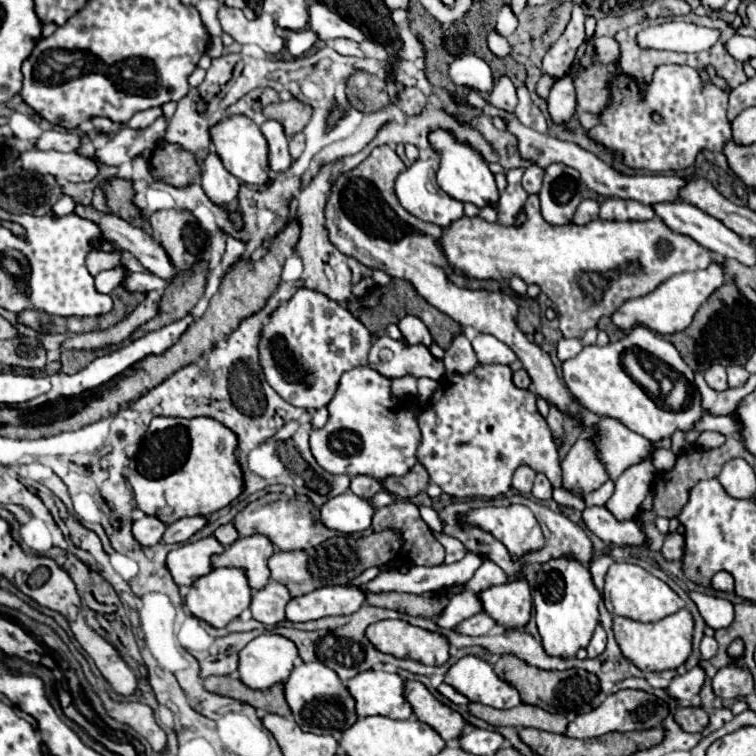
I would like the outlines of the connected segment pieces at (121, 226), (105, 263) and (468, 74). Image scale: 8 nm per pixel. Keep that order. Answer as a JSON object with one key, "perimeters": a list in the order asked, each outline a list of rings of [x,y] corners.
{"perimeters":[[[[79,204],[75,212],[79,216],[89,216],[89,220],[97,220],[97,224],[101,224],[101,230],[105,232],[105,240],[113,240],[113,246],[119,246],[131,252],[151,274],[167,280],[175,278],[177,270],[171,264],[165,248],[159,242],[155,242],[153,236],[147,234],[145,230],[131,226],[119,216],[101,214],[93,206]]],[[[92,250],[89,252],[89,260],[87,260],[89,272],[93,272],[93,276],[97,276],[97,272],[101,272],[101,270],[113,268],[113,264],[117,264],[117,260],[121,260],[119,250],[117,252],[111,252],[111,254]]],[[[475,54],[457,58],[449,66],[449,76],[453,78],[455,84],[473,88],[477,92],[491,92],[493,88],[493,74],[491,74],[489,64]]]]}

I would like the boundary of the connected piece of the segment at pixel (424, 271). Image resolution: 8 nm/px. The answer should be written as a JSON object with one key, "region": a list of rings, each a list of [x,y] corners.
{"region":[[[377,146],[367,160],[363,160],[353,172],[337,178],[331,188],[331,196],[325,208],[325,220],[329,230],[329,240],[337,250],[349,258],[359,260],[367,268],[377,268],[387,272],[391,278],[409,280],[415,290],[437,310],[449,314],[461,326],[471,326],[477,332],[487,332],[505,342],[521,360],[523,368],[533,380],[533,390],[537,396],[551,404],[557,404],[563,412],[577,416],[577,406],[571,402],[567,388],[557,378],[555,366],[549,354],[527,340],[527,336],[517,326],[517,304],[511,296],[489,290],[469,290],[453,284],[449,280],[451,266],[443,248],[439,246],[443,238],[443,228],[423,222],[411,216],[397,200],[393,192],[395,178],[405,170],[405,164],[397,152],[389,146]]]}

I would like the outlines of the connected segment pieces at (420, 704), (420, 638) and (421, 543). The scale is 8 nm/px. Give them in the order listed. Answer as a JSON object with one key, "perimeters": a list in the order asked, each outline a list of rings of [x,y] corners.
{"perimeters":[[[[415,680],[405,682],[405,692],[409,692],[409,702],[413,704],[415,716],[431,728],[437,728],[445,742],[459,740],[463,736],[469,722],[457,710],[439,702],[425,684]]],[[[381,620],[367,632],[373,646],[399,658],[419,660],[429,666],[443,666],[449,660],[449,640],[439,632],[413,626],[405,620]]],[[[395,502],[377,510],[373,516],[371,530],[379,532],[381,528],[401,528],[405,536],[403,556],[413,560],[419,566],[437,566],[443,564],[445,550],[439,540],[431,534],[431,528],[423,522],[419,508],[413,502]]]]}

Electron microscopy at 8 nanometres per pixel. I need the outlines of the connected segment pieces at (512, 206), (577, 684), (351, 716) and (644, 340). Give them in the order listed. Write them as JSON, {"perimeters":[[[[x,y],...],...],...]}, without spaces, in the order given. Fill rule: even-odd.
{"perimeters":[[[[515,168],[507,172],[507,188],[501,192],[499,210],[497,210],[497,224],[501,226],[511,226],[527,202],[529,194],[521,186],[521,176],[523,176],[523,168]]],[[[503,654],[495,662],[495,672],[503,680],[509,680],[521,692],[521,700],[525,704],[541,706],[553,714],[567,714],[569,718],[575,718],[579,714],[593,710],[597,706],[597,698],[601,696],[599,678],[591,672],[585,672],[585,670],[581,670],[581,672],[575,668],[561,670],[561,672],[559,670],[541,670],[541,668],[531,666],[525,660],[513,656],[513,654]]],[[[301,662],[295,666],[289,680],[285,682],[285,698],[303,732],[329,734],[339,740],[341,734],[359,720],[355,698],[349,694],[337,672],[321,662]]],[[[637,326],[633,328],[625,338],[617,340],[617,342],[609,342],[607,346],[585,346],[575,358],[569,358],[563,362],[563,380],[569,388],[569,392],[593,414],[599,416],[613,416],[619,418],[627,428],[633,428],[633,432],[645,436],[651,442],[663,440],[663,438],[671,438],[677,430],[681,432],[689,432],[695,428],[695,422],[699,422],[707,412],[695,402],[699,400],[697,392],[689,392],[689,410],[665,410],[661,408],[655,398],[641,386],[637,384],[627,370],[623,368],[623,354],[631,348],[639,348],[651,356],[657,356],[659,360],[667,362],[669,366],[677,366],[677,372],[681,372],[687,382],[693,382],[693,370],[685,364],[685,360],[681,358],[681,354],[677,352],[677,348],[669,342],[663,340],[661,336],[653,334],[649,328],[645,326]]]]}

